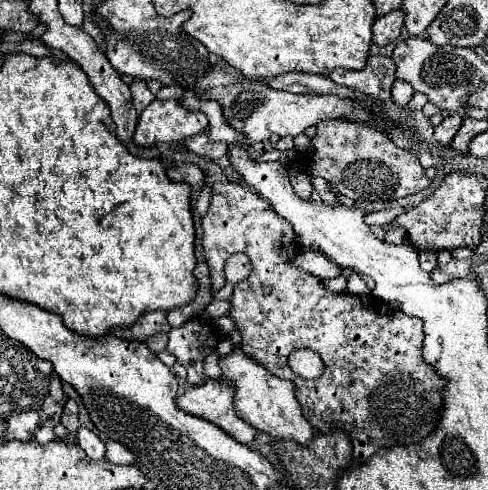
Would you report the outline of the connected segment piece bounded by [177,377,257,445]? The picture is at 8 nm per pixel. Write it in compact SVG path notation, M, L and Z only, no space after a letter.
M221 377L207 379L203 385L189 387L183 395L177 397L177 405L197 417L203 417L223 431L227 431L239 443L249 445L257 437L257 429L245 423L235 413L233 383Z

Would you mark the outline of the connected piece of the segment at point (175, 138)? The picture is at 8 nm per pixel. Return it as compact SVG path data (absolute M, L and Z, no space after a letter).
M177 99L153 101L141 115L133 135L139 147L151 147L155 143L181 143L187 137L199 135L207 127L203 113L187 111Z

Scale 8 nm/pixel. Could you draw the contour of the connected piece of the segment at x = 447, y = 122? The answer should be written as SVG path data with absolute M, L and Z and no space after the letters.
M451 113L451 115L445 115L445 119L441 121L441 125L435 127L435 139L443 145L449 145L451 139L455 137L455 133L459 131L463 123L463 117L457 115L457 113Z

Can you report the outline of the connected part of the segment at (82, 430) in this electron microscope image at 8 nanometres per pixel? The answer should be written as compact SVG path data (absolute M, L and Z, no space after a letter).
M79 427L77 429L77 443L95 461L105 455L105 443L91 429L87 429L87 427Z

